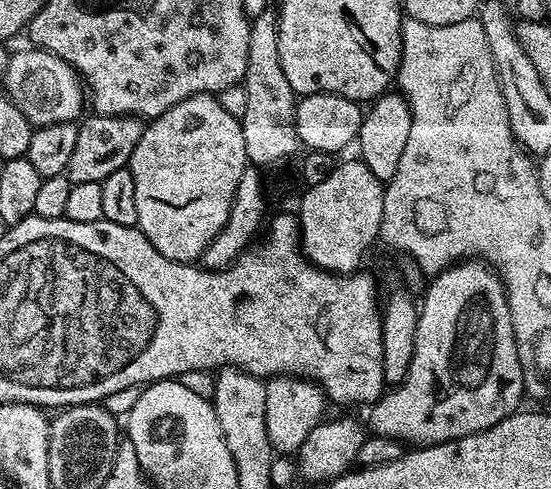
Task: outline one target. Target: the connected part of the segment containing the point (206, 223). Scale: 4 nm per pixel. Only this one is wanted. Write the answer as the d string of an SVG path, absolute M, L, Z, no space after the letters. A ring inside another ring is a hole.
M217 94L193 95L180 101L180 105L172 105L172 109L168 109L160 117L149 120L142 128L142 136L140 141L136 141L136 149L132 149L132 157L128 164L132 173L132 181L136 181L137 228L144 233L144 237L148 237L148 241L152 241L152 245L157 251L164 253L164 257L177 263L193 264L195 261L201 260L208 245L212 245L212 241L218 236L220 229L224 229L224 225L228 221L228 213L232 213L232 201L236 197L236 185L240 185L240 177L244 177L244 169L248 165L246 150L244 149L244 133L239 116L235 112L233 115L218 99L221 98Z

